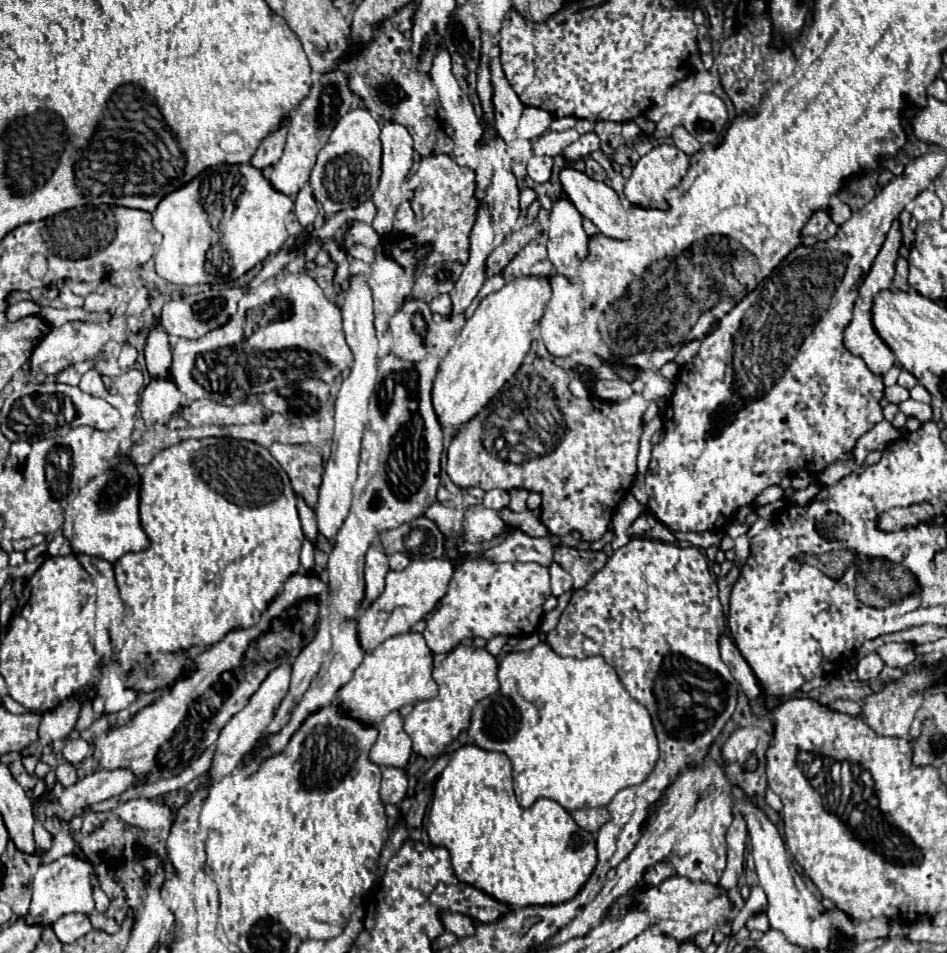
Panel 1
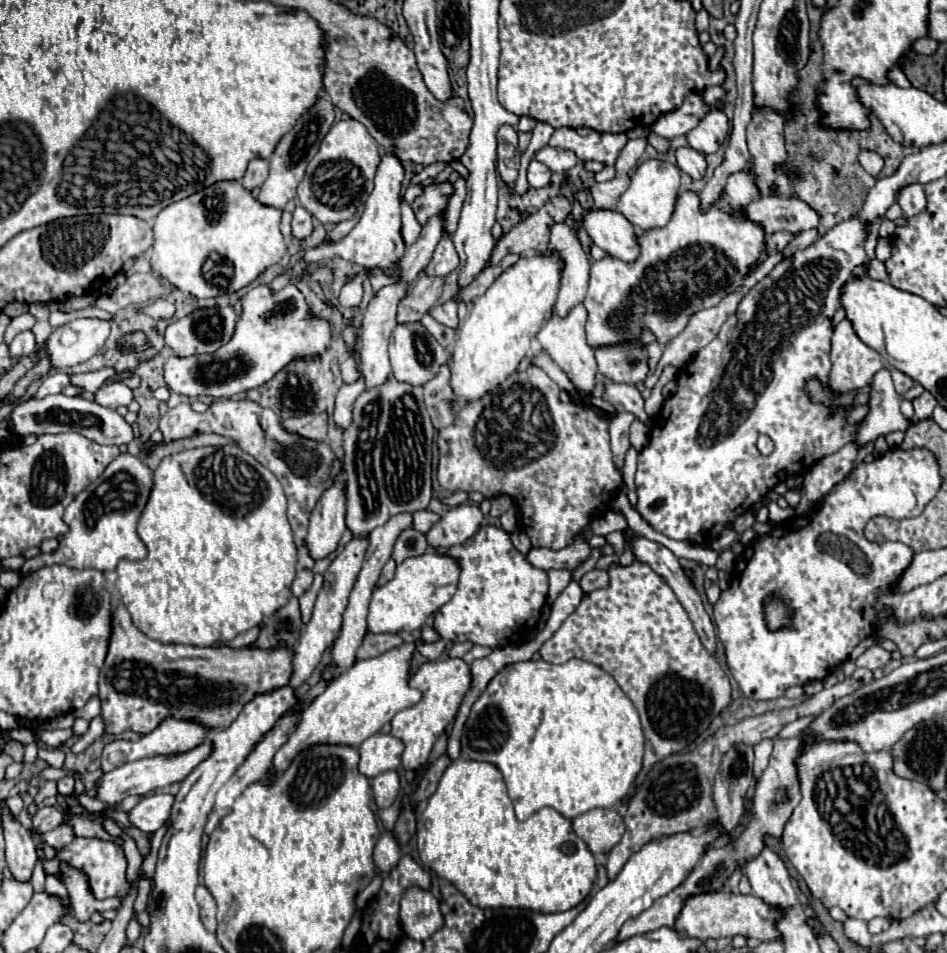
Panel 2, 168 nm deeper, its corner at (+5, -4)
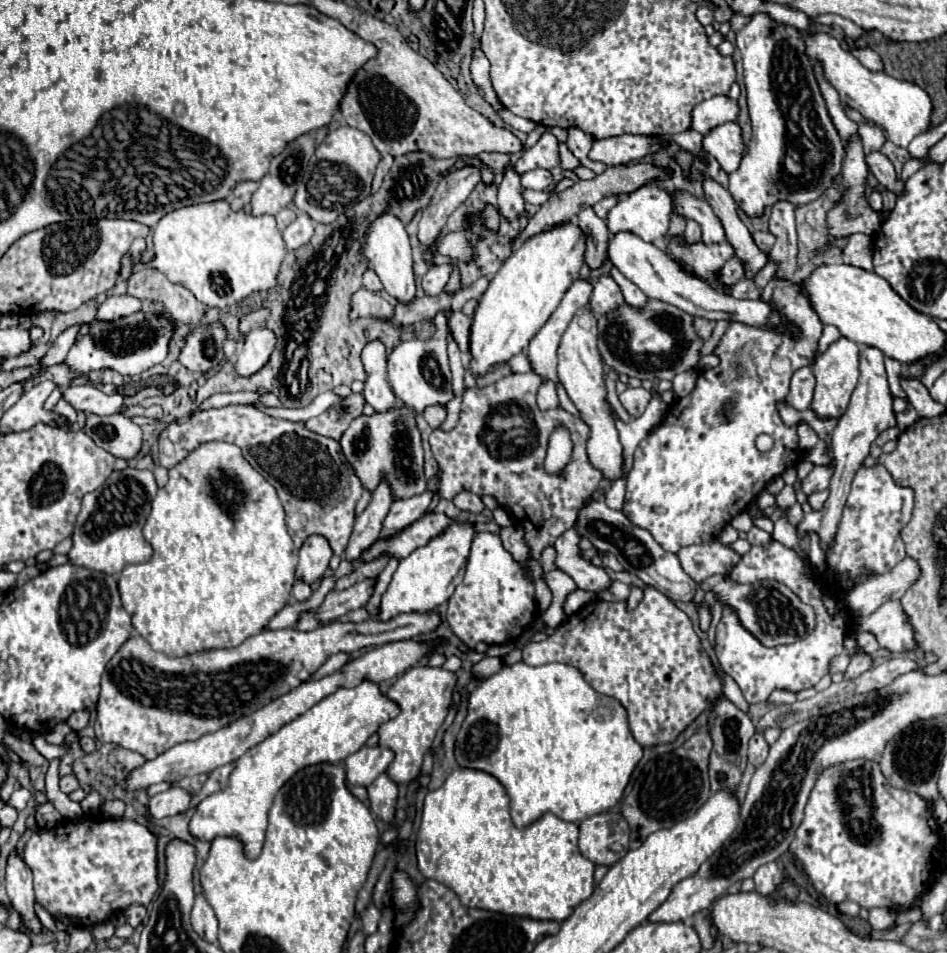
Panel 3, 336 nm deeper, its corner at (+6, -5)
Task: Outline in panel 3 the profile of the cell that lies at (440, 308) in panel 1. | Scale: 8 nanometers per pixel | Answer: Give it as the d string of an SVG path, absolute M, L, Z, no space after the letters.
M451 312L447 316L447 326L461 352L469 350L469 324L471 324L471 318L467 318L463 312Z

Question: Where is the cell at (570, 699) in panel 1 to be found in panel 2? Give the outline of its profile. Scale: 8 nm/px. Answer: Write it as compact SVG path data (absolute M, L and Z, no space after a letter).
M538 659L508 665L488 683L464 725L462 755L492 763L502 771L520 821L542 807L552 807L574 819L596 807L614 807L628 795L642 769L644 733L636 707L604 669L582 659L570 659L562 665Z

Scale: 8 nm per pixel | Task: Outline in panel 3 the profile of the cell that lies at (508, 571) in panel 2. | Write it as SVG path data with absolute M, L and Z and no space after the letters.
M477 532L471 546L467 574L447 602L445 620L451 632L471 648L475 648L477 642L489 646L513 644L535 624L537 618L539 608L535 602L535 584L529 578L527 568L503 548L497 534Z

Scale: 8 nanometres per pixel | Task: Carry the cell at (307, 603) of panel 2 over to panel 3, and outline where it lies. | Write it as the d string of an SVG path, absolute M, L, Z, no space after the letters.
M303 612L301 616L299 616L299 620L297 620L297 630L313 630L313 628L317 628L321 622L315 618L315 614L311 614L311 612Z

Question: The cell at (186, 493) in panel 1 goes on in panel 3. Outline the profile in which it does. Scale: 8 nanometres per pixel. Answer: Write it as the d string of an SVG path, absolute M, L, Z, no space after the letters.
M205 442L197 450L193 450L189 456L185 456L181 462L177 462L173 468L169 468L169 480L163 488L159 488L151 514L143 526L143 536L153 548L151 560L143 564L129 564L119 574L119 594L123 608L131 614L133 628L151 644L153 650L165 652L167 656L185 656L199 650L211 650L211 648L233 648L239 646L249 636L259 634L267 622L287 604L287 598L291 594L293 582L295 582L295 568L297 568L297 548L287 532L285 524L285 512L277 498L275 488L243 458L241 448L229 442Z

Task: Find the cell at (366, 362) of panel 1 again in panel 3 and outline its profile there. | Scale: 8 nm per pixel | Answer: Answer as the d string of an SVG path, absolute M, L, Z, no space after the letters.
M319 534L309 536L299 550L297 578L305 580L307 584L321 580L323 572L329 568L331 556L333 556L333 552L331 552L329 540L325 536L319 536Z

